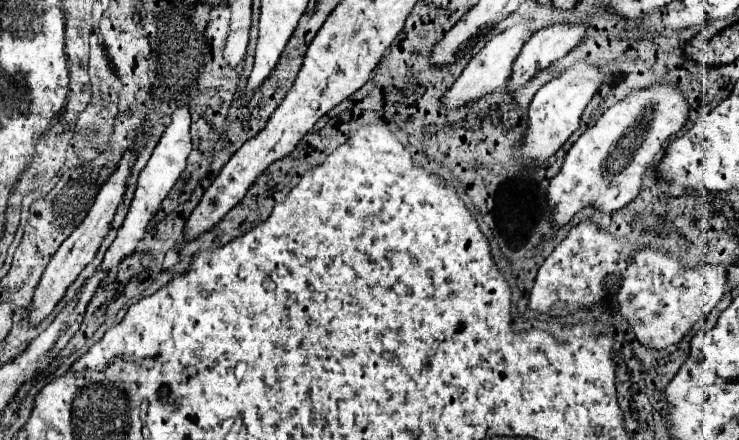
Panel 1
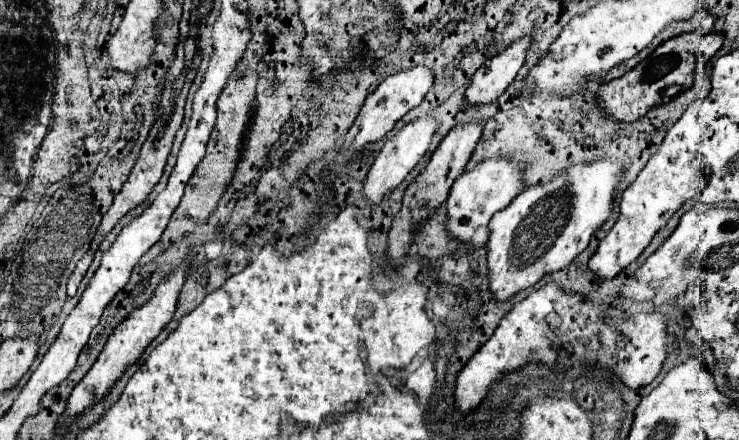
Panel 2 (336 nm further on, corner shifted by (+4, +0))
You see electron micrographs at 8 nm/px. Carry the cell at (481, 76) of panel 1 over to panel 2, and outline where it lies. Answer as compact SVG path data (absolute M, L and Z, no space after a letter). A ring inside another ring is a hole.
M430 114L422 116L422 118L416 118L412 122L408 122L406 126L402 126L392 138L386 140L386 144L382 146L380 154L376 156L370 172L368 172L368 178L366 178L366 184L364 184L364 192L366 192L366 198L372 202L372 204L378 204L390 190L394 190L406 176L408 172L420 162L420 158L428 152L430 148L430 142L434 138L434 132L438 128L438 122L436 118L432 118Z

